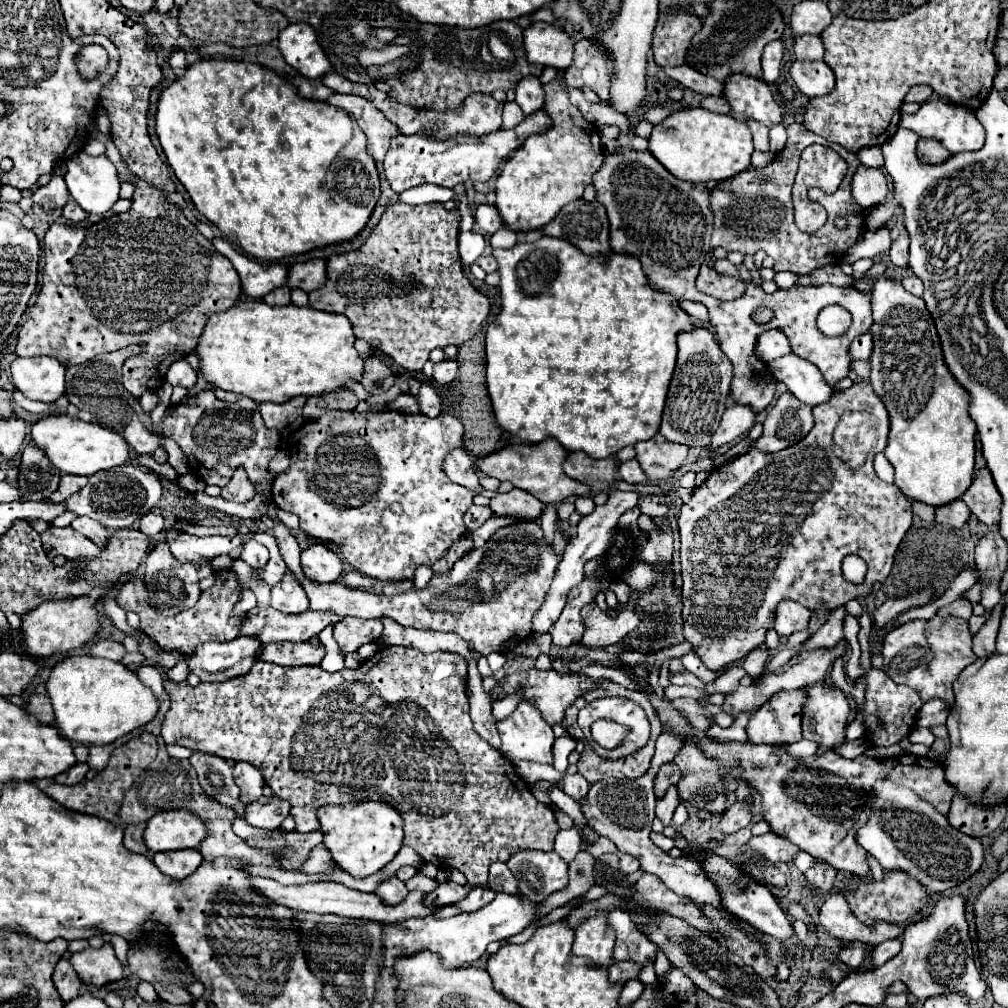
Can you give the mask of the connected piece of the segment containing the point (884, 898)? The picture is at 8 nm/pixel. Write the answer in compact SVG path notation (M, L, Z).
M884 869L884 879L882 881L864 879L858 885L846 887L842 891L842 895L846 897L846 901L852 909L852 913L856 915L856 919L862 921L868 927L872 927L880 921L884 921L884 923L906 923L916 913L920 913L930 901L930 895L926 893L926 889L914 877L908 877L908 873L904 873L900 869L894 869L894 871Z

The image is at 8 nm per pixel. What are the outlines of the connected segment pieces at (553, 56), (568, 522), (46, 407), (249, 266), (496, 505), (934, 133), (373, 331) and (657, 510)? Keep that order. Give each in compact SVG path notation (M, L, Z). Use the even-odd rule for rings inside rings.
M534 21L524 31L524 47L530 63L540 63L544 67L568 69L572 65L574 41L558 25Z
M572 513L570 519L564 519L564 521L558 521L558 529L560 533L570 541L572 537L576 537L576 525L580 521L580 515L578 513Z
M20 391L14 392L13 400L18 406L22 407L23 409L33 414L50 415L50 413L52 414L66 414L67 413L66 411L62 411L62 410L54 408L53 405L50 403L43 403L40 401L30 400L24 397L22 393L20 393Z
M216 237L214 247L218 249L218 253L222 253L226 259L230 259L230 263L234 265L234 269L236 269L236 273L240 277L242 293L248 295L248 297L260 299L268 291L272 291L276 287L282 287L284 277L288 277L286 265L254 261L254 259L242 255L242 253L234 251L232 245L226 239Z
M512 489L504 495L494 495L490 509L494 515L522 515L538 519L544 511L544 503L534 499L530 493L524 493L522 489Z
M926 101L922 103L920 111L914 115L902 115L900 125L918 133L920 137L934 137L938 139L950 153L962 153L962 151L978 151L984 145L986 131L980 125L980 121L964 107L946 103L946 101Z
M396 201L388 205L380 223L372 229L370 237L358 251L330 257L326 283L308 293L310 307L346 315L358 339L364 339L374 349L390 355L400 367L408 371L420 371L434 347L458 347L472 339L490 313L488 297L476 291L462 273L462 261L458 257L458 231L460 213L446 211L442 203L410 207L402 201Z
M644 495L644 497L640 497L640 503L638 503L640 511L654 519L666 517L670 505L672 505L672 499L668 495Z

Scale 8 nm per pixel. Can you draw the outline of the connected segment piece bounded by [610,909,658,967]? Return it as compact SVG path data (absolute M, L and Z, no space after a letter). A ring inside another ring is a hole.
M622 909L610 911L610 925L614 925L616 941L613 959L615 961L634 961L638 965L648 965L656 961L656 945L652 945L638 929L632 925L630 917Z

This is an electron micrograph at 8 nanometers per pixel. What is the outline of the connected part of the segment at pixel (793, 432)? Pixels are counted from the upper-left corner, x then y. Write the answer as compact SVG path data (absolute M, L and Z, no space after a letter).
M784 393L768 411L768 417L764 421L764 433L758 441L754 441L754 447L770 453L786 449L802 441L812 427L812 407L804 405L802 401L796 401L792 393Z

